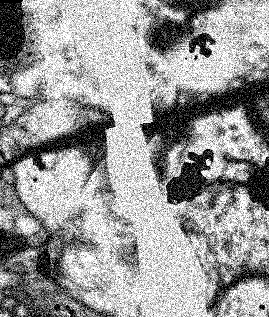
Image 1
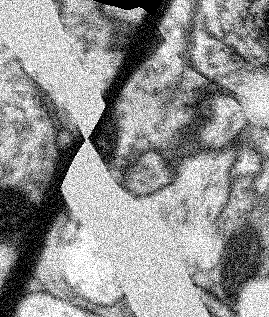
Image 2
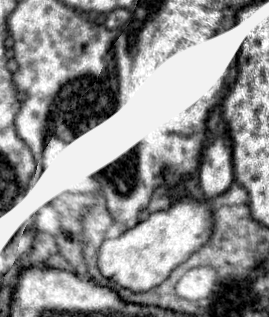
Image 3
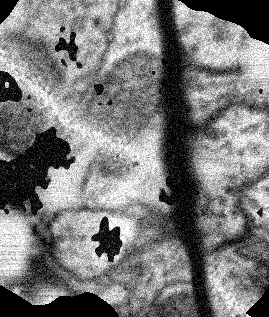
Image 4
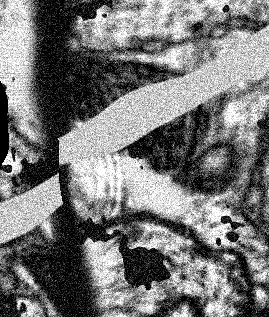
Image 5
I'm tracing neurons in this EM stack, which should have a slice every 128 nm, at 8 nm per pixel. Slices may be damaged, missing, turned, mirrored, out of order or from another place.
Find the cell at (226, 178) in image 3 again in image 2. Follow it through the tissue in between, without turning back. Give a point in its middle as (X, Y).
(231, 116)

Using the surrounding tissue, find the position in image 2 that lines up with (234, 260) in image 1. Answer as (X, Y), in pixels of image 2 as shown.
(268, 41)

